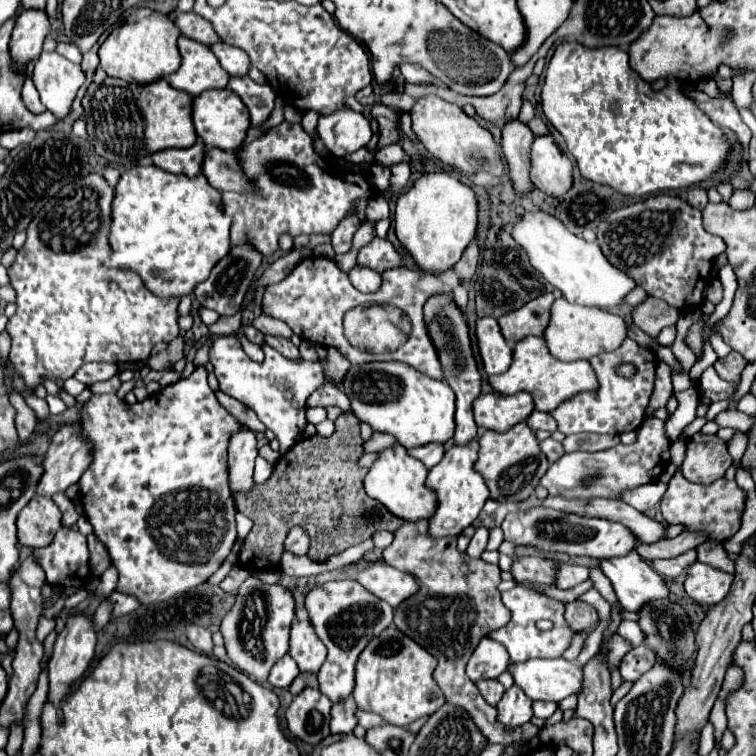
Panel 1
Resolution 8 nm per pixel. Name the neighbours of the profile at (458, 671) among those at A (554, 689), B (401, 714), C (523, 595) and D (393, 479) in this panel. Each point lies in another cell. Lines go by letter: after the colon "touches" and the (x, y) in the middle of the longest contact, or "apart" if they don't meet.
A: apart
B: touches (429, 653)
C: touches (509, 614)
D: touches (417, 520)

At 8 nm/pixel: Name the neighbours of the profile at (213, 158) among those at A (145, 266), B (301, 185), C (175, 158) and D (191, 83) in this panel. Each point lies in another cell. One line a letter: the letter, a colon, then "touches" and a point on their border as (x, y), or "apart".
A: touches (209, 183)
B: touches (245, 177)
C: touches (203, 159)
D: apart

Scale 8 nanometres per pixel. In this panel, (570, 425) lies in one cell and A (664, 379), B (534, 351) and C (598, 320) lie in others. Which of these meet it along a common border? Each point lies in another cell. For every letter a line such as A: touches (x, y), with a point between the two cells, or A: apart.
A: touches (652, 389)
B: touches (582, 391)
C: touches (609, 350)

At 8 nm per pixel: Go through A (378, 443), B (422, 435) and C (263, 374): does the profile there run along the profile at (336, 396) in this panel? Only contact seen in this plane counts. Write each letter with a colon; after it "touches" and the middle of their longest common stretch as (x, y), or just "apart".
A: apart
B: touches (347, 397)
C: touches (310, 394)

